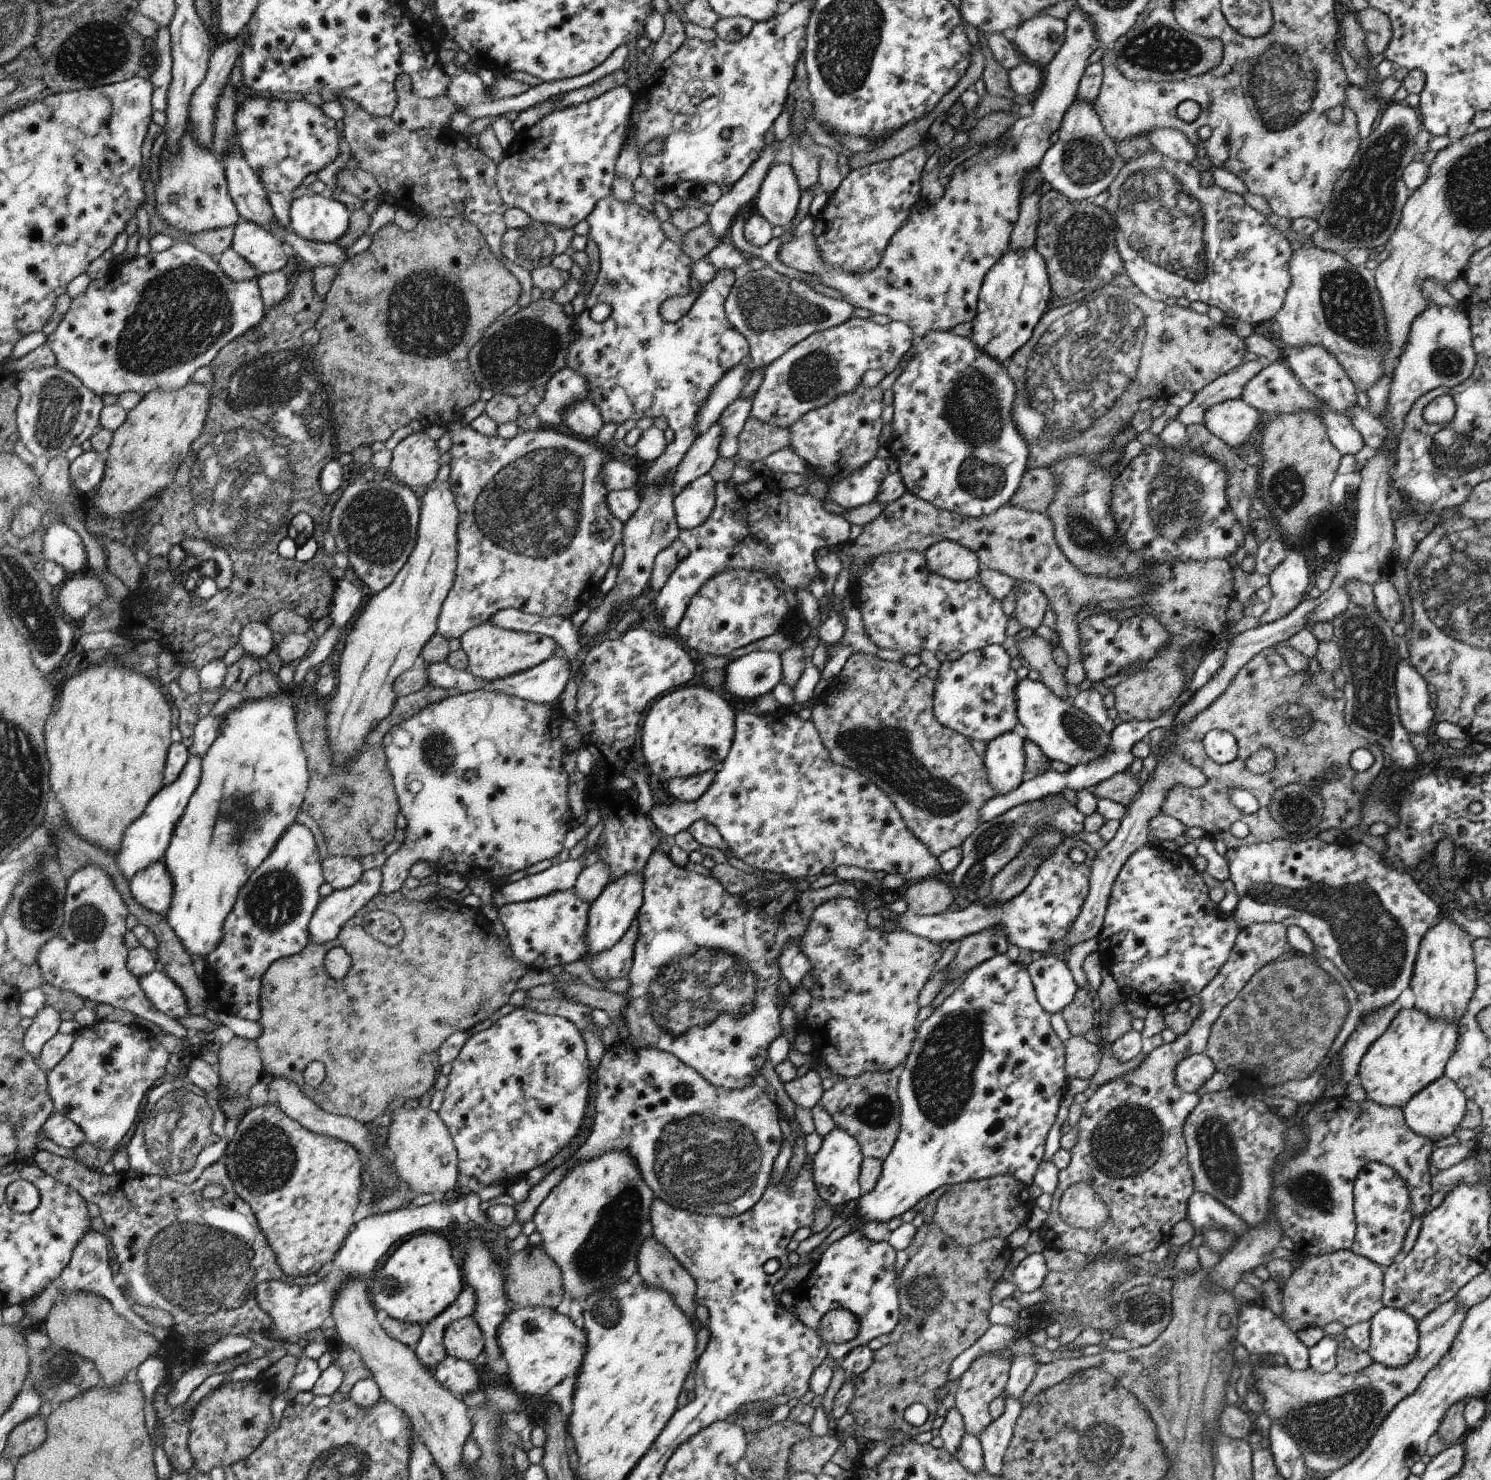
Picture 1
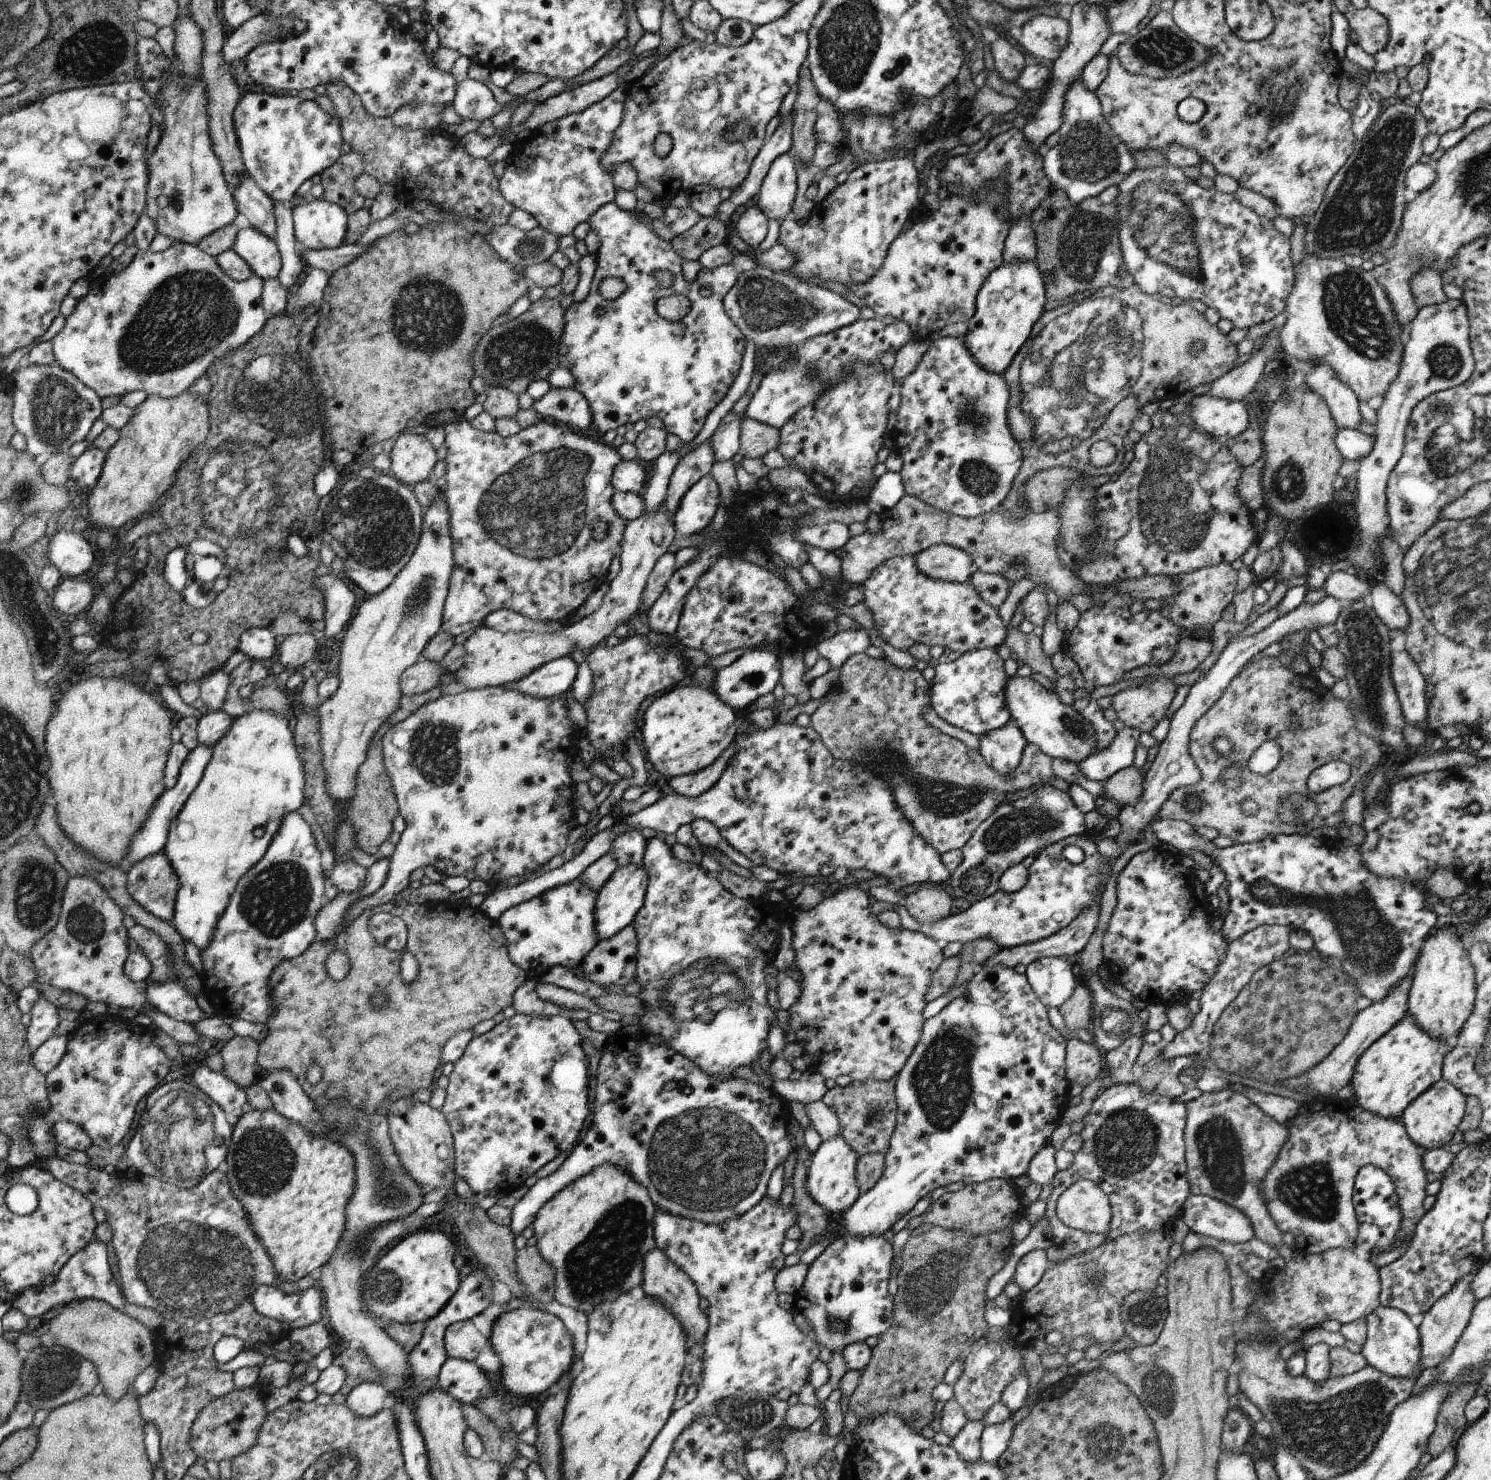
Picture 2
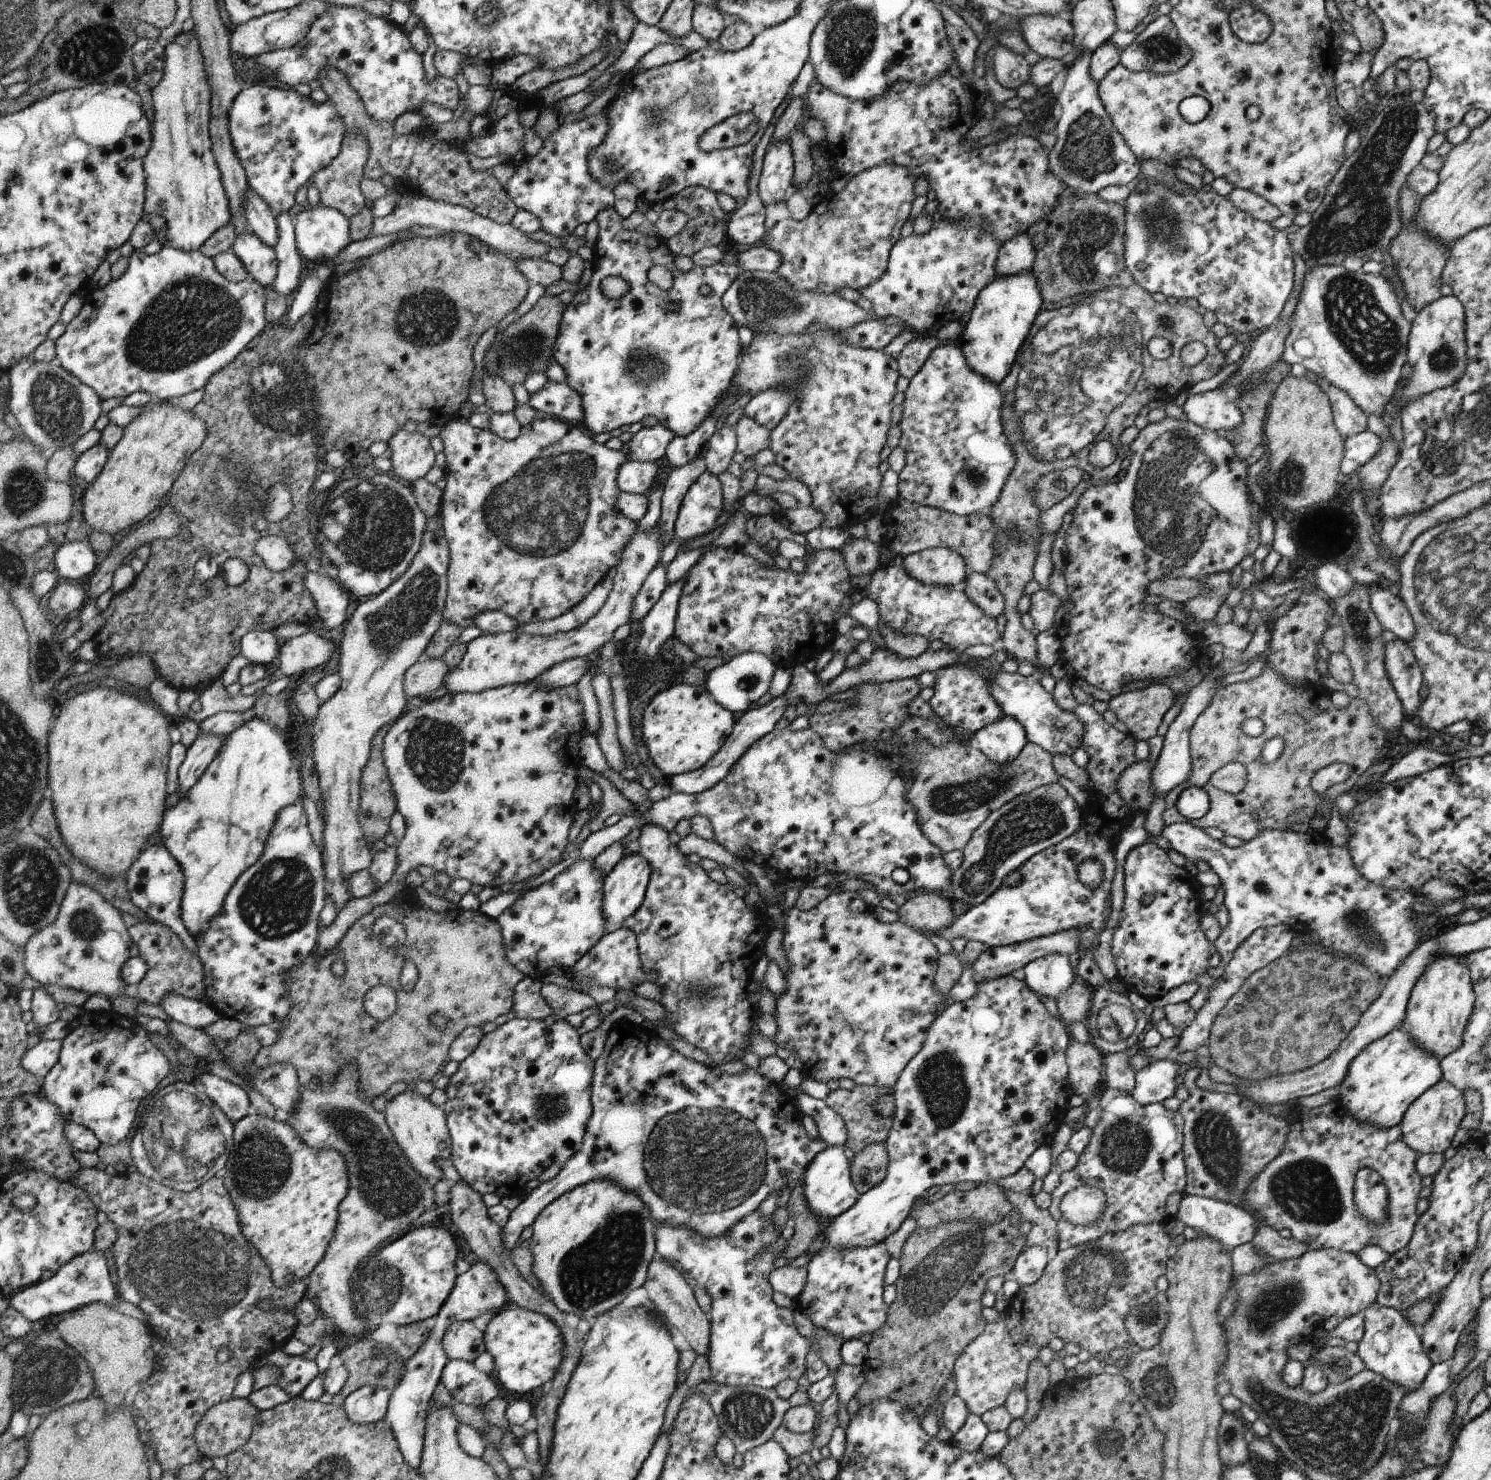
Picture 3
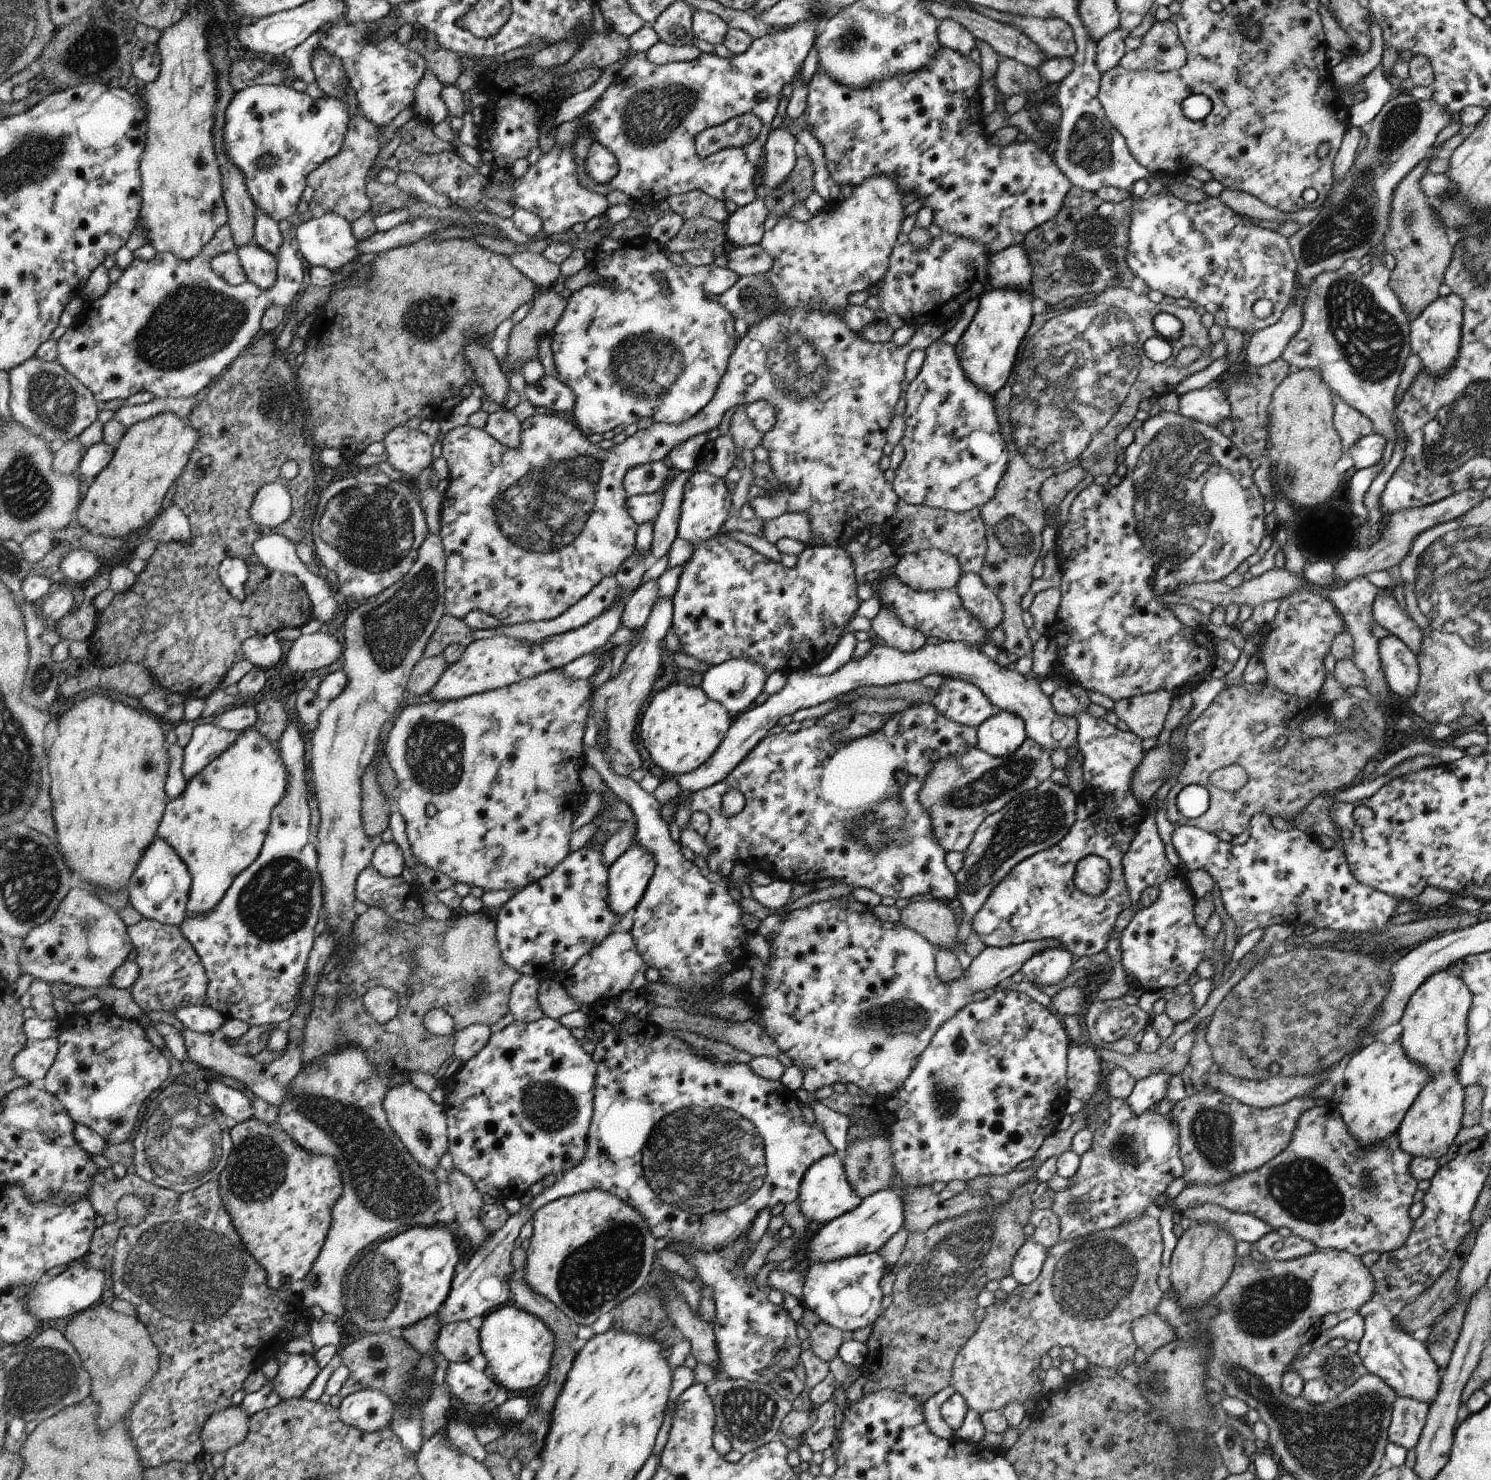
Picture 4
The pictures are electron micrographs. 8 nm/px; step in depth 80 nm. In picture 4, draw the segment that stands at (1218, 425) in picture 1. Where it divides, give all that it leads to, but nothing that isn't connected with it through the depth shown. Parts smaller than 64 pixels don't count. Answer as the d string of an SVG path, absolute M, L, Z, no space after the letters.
M1206 385L1180 395L1178 412L1186 418L1217 426L1231 415L1231 406L1224 391Z

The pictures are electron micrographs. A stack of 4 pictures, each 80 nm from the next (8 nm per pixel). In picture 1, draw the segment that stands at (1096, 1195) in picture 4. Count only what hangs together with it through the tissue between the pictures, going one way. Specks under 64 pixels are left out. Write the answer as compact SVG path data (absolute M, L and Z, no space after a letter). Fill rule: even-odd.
M1256 923L1240 930L1228 960L1220 967L1218 974L1200 991L1200 1016L1193 1020L1187 1033L1177 1035L1171 1043L1149 1047L1149 1054L1137 1067L1136 1074L1122 1075L1099 1087L1088 1099L1082 1101L1083 1112L1074 1128L1077 1132L1076 1146L1070 1151L1070 1164L1059 1171L1058 1184L1052 1194L1051 1207L1047 1221L1041 1230L1043 1244L1054 1250L1077 1250L1087 1257L1095 1257L1110 1249L1122 1249L1130 1256L1147 1256L1150 1251L1166 1241L1172 1227L1187 1218L1187 1204L1195 1192L1192 1173L1187 1159L1187 1144L1183 1126L1191 1110L1198 1104L1200 1096L1196 1093L1182 1092L1175 1082L1175 1066L1186 1057L1205 1053L1211 1035L1212 1025L1220 1016L1221 1010L1236 998L1240 989L1250 977L1265 964L1280 958L1291 947L1286 939L1286 925L1282 923ZM1124 1178L1124 1186L1116 1182ZM1087 1182L1100 1194L1104 1188L1116 1188L1112 1198L1104 1198L1110 1210L1108 1222L1100 1230L1075 1229L1062 1220L1058 1212L1061 1194L1074 1183Z

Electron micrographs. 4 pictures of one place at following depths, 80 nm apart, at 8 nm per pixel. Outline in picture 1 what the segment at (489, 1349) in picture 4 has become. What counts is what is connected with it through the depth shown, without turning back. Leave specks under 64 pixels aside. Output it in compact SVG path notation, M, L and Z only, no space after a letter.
M524 1307L505 1316L497 1332L501 1356L508 1364L507 1376L517 1394L544 1396L566 1376L578 1374L585 1354L588 1338L583 1329L550 1307Z

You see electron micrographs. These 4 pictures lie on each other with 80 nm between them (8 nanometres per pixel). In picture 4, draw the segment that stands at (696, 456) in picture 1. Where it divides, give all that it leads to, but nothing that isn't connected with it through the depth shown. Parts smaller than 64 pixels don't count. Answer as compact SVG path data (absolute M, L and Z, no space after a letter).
M676 472L676 478L664 488L663 503L658 516L653 520L653 539L650 553L654 558L669 554L671 544L678 536L677 528L681 513L682 497L686 481L694 472Z

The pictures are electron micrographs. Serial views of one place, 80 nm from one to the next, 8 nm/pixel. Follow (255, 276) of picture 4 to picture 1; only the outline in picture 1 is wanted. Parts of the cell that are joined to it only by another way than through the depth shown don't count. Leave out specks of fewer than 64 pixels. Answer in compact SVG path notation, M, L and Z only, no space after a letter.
M246 221L235 225L234 232L231 247L258 270L258 275L276 273L286 266L288 256L282 242L266 228Z

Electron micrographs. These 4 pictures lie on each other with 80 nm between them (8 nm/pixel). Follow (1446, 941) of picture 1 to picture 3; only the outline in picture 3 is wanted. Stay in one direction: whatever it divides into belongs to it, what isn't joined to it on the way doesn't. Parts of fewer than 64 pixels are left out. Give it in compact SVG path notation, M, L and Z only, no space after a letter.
M1439 955L1425 968L1412 989L1404 1020L1417 1047L1445 1053L1462 1046L1463 1034L1475 1005L1471 976L1460 957Z

